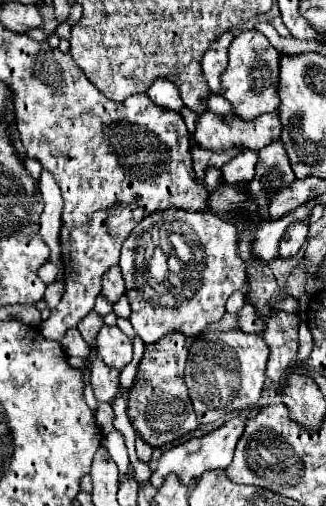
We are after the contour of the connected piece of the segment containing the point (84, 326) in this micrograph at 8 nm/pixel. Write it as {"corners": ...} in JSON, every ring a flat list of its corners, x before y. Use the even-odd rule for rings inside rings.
{"corners":[[92,310,92,312,78,324,78,330,80,330,80,334,84,336,84,340,88,342,90,348,92,348,92,340,94,340,94,336,98,334,100,324,104,324,104,320,102,320,102,316,98,316,94,310]]}

